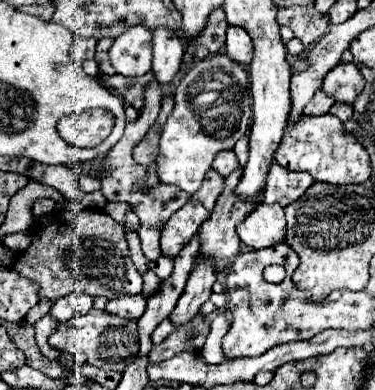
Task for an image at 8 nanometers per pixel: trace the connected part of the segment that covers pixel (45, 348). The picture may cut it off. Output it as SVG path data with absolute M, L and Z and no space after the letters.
M49 314L43 316L43 318L35 324L35 340L37 340L37 346L39 346L39 350L43 352L43 356L47 356L49 360L57 360L57 358L61 356L55 348L51 348L51 346L47 344L47 338L49 338L49 334L55 330L55 326L57 326L57 320L51 318Z

